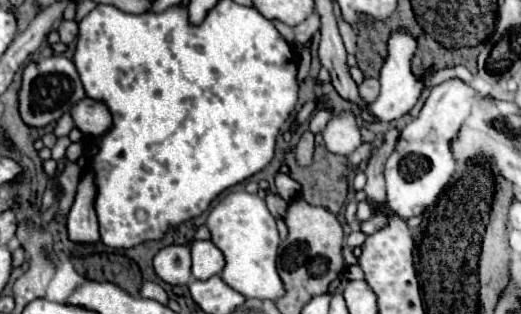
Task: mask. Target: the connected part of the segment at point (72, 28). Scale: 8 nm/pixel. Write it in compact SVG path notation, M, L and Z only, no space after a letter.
M62 20L58 24L58 34L62 44L72 44L78 36L78 22L76 20Z

